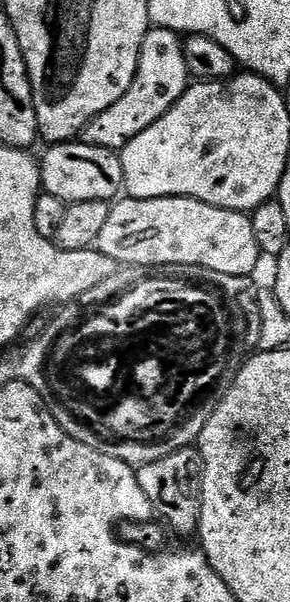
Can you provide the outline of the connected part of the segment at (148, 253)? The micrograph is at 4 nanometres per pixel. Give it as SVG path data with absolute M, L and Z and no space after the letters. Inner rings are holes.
M124 197L113 202L110 206L110 217L106 217L106 225L102 233L98 233L95 250L101 251L116 264L127 265L129 268L151 269L160 265L198 265L214 270L223 277L248 275L262 262L258 241L254 241L254 225L245 212L227 211L197 199L183 197L167 199Z

